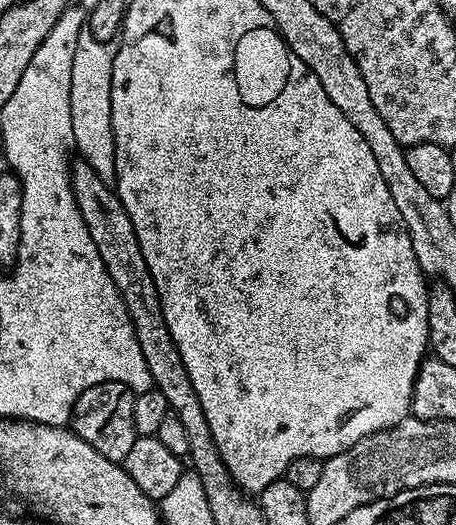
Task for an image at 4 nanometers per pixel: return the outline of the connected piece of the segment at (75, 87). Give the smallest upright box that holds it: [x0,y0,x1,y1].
[70,24,120,187]

